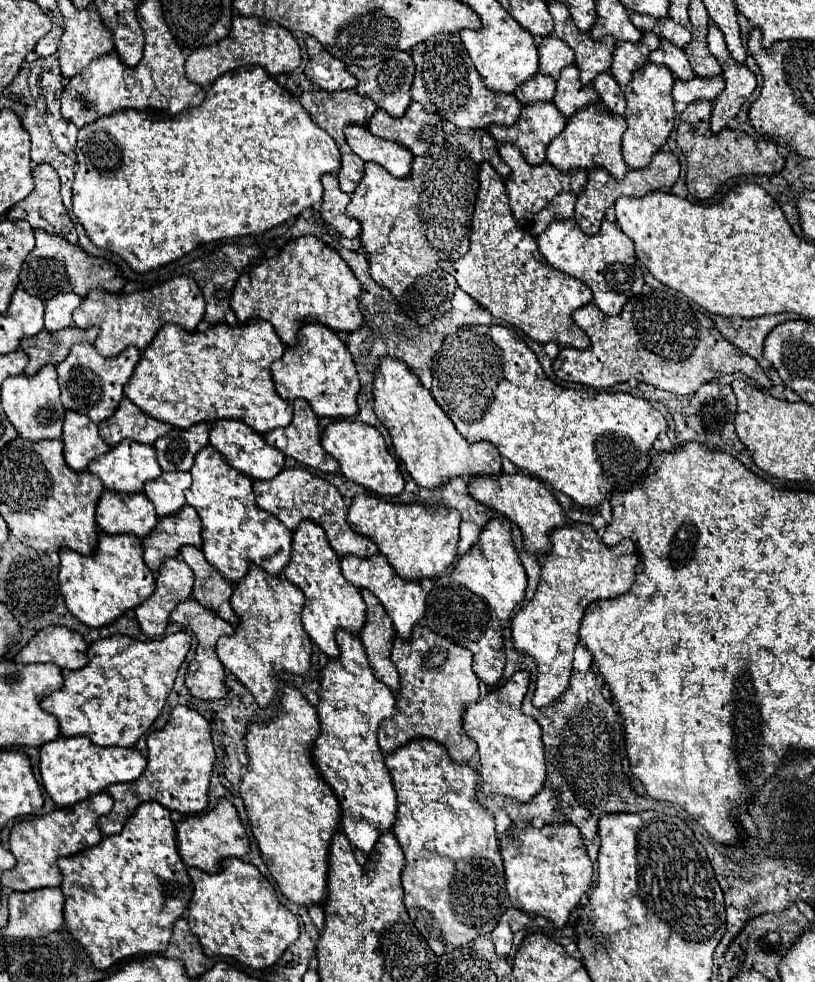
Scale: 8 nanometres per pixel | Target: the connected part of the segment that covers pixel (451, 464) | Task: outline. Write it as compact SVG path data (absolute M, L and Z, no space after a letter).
M381 359L373 381L373 397L375 413L387 427L395 453L399 453L399 459L405 463L409 475L419 487L433 491L453 477L461 477L469 483L471 475L501 475L499 451L483 441L469 445L403 361Z

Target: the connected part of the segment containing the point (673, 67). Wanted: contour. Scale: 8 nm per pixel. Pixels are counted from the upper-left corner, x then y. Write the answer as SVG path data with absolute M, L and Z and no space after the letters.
M661 41L661 47L649 55L649 61L655 65L669 67L673 77L679 81L689 81L695 77L685 53L681 49L677 49L675 45L671 45L669 41Z

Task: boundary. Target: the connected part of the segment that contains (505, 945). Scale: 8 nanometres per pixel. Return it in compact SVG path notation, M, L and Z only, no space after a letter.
M499 923L499 925L493 929L491 939L493 939L493 945L495 945L497 955L499 955L499 957L503 955L503 959L507 959L507 957L509 957L509 951L511 951L511 941L513 941L513 933L511 933L509 925L507 925L507 923Z

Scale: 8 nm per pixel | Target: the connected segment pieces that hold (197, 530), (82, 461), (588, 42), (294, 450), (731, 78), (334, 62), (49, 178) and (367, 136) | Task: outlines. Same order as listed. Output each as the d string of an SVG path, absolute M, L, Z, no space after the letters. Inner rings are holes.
M193 507L159 519L155 531L143 539L145 565L159 573L161 565L169 557L179 557L183 545L201 547L201 519Z
M67 411L63 423L63 443L65 443L65 463L81 473L87 469L89 461L97 455L107 453L109 447L99 437L97 425L87 419L87 415L79 415L75 411Z
M549 3L549 13L555 21L555 35L567 43L575 53L575 65L581 73L581 83L591 85L593 79L611 69L613 51L617 47L615 39L593 41L589 33L577 31L569 11L561 3ZM613 49L613 51L611 51Z
M297 399L293 403L293 421L283 429L265 435L265 441L307 467L333 475L339 473L339 463L321 447L317 415L305 399Z
M713 25L709 27L707 43L709 43L709 51L717 57L719 65L723 69L723 79L725 79L725 89L715 99L713 113L711 113L711 131L717 135L725 127L729 127L729 121L737 117L743 103L753 95L753 91L757 87L757 79L747 67L735 63L735 59L731 59L723 33Z
M305 39L305 47L309 53L309 65L305 67L305 75L323 91L347 91L357 87L357 79L345 69L343 61L335 59L325 47L313 39Z
M37 165L33 169L33 183L35 189L29 193L27 199L23 199L21 203L15 203L9 213L7 219L11 221L29 221L33 229L43 229L51 235L59 235L69 243L77 243L77 233L75 233L75 225L67 215L67 209L61 201L61 193L59 193L59 175L55 173L55 169L51 165Z
M359 125L345 127L345 139L355 155L359 155L363 161L379 163L393 177L403 179L411 173L413 155L403 145L375 137L369 133L367 127L359 127Z

